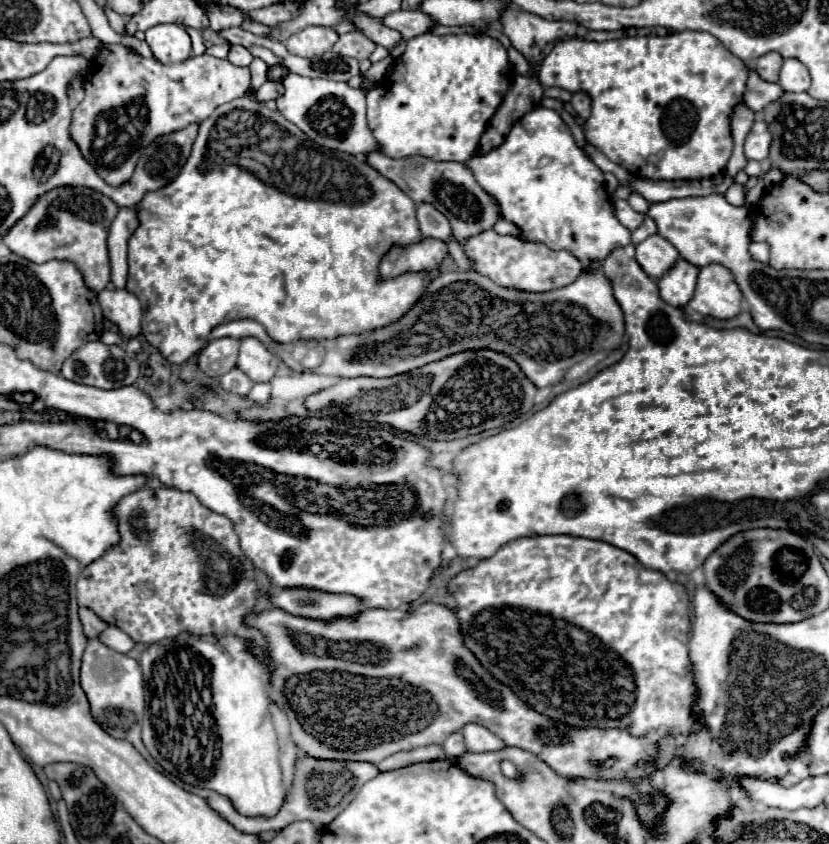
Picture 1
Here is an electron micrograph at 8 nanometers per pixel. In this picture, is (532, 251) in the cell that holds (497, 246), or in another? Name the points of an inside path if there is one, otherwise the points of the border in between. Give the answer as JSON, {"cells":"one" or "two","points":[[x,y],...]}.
{"cells":"one","points":[[516,244]]}

